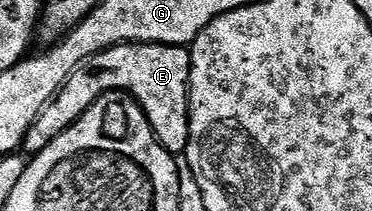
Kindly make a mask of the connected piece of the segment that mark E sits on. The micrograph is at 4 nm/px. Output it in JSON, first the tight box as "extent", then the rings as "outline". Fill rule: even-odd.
{"extent":[23,44,191,154],"outline":[[[119,44],[113,48],[107,48],[105,52],[94,54],[80,64],[78,70],[74,70],[74,74],[70,74],[70,78],[62,86],[62,90],[58,90],[56,97],[40,111],[38,118],[24,136],[23,151],[35,154],[46,150],[46,146],[50,146],[50,142],[54,142],[54,138],[58,138],[68,127],[76,124],[78,118],[82,118],[82,114],[99,96],[105,96],[108,92],[127,92],[142,106],[142,110],[162,147],[173,154],[187,153],[188,139],[190,138],[188,83],[190,82],[191,69],[191,51],[187,47],[175,44]]]}

